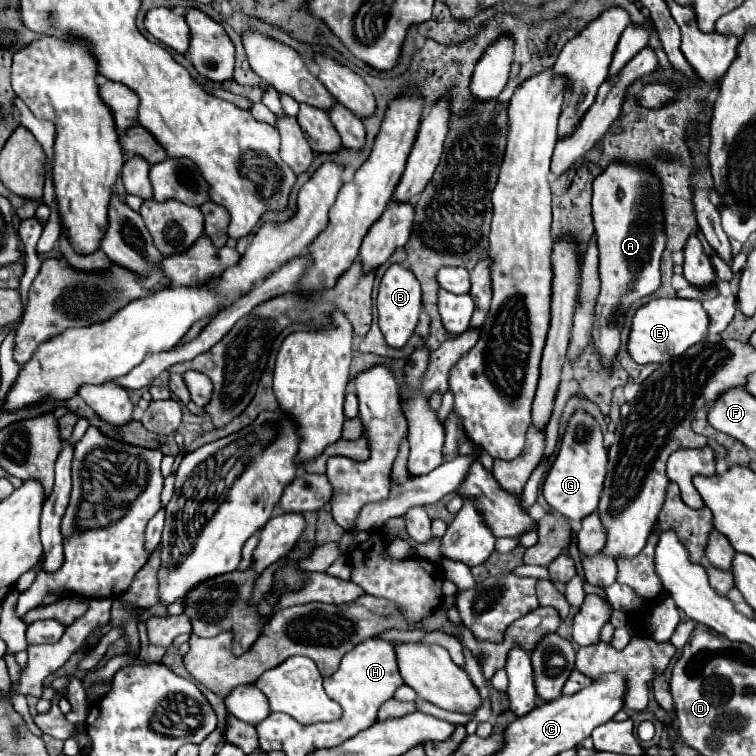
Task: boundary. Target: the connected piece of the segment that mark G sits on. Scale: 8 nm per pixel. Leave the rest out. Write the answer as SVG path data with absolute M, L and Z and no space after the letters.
M575 410L575 414L567 422L557 458L545 478L543 496L555 512L575 522L583 520L585 516L597 510L605 474L607 474L607 450L603 446L601 428L589 412Z

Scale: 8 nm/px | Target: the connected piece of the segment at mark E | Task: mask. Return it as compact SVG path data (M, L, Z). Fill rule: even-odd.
M655 298L635 310L631 320L631 332L627 352L637 364L659 364L673 356L679 356L693 344L705 340L709 316L699 300L683 298Z

